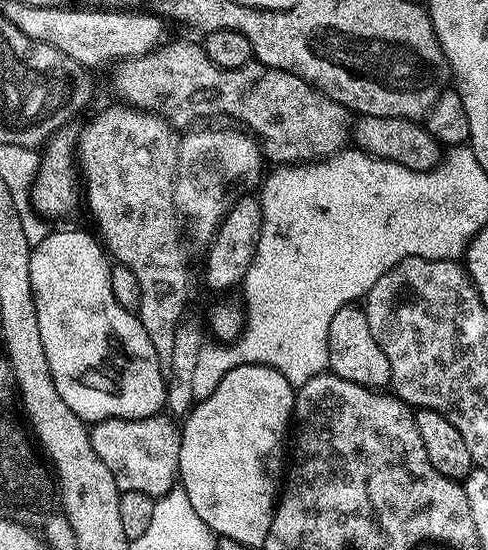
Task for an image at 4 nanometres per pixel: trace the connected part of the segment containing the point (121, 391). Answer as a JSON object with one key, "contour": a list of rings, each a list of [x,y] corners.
{"contour":[[[57,231],[46,234],[42,243],[31,250],[31,289],[35,301],[35,313],[39,317],[39,337],[43,340],[43,353],[47,353],[47,365],[51,369],[51,377],[55,381],[55,389],[59,389],[59,397],[67,401],[67,409],[71,409],[86,424],[102,423],[104,419],[146,419],[158,414],[165,407],[166,372],[159,365],[159,357],[155,353],[155,345],[151,345],[151,337],[147,337],[147,329],[143,329],[140,318],[129,311],[119,301],[115,301],[115,293],[111,293],[111,259],[106,248],[96,238],[92,239],[85,231]]]}

